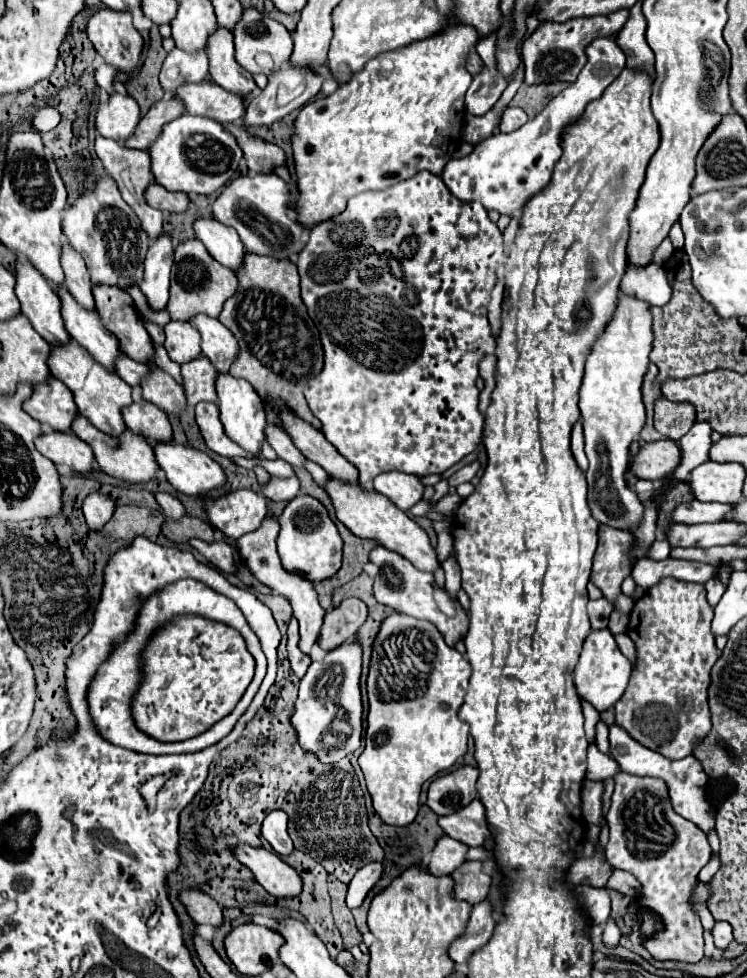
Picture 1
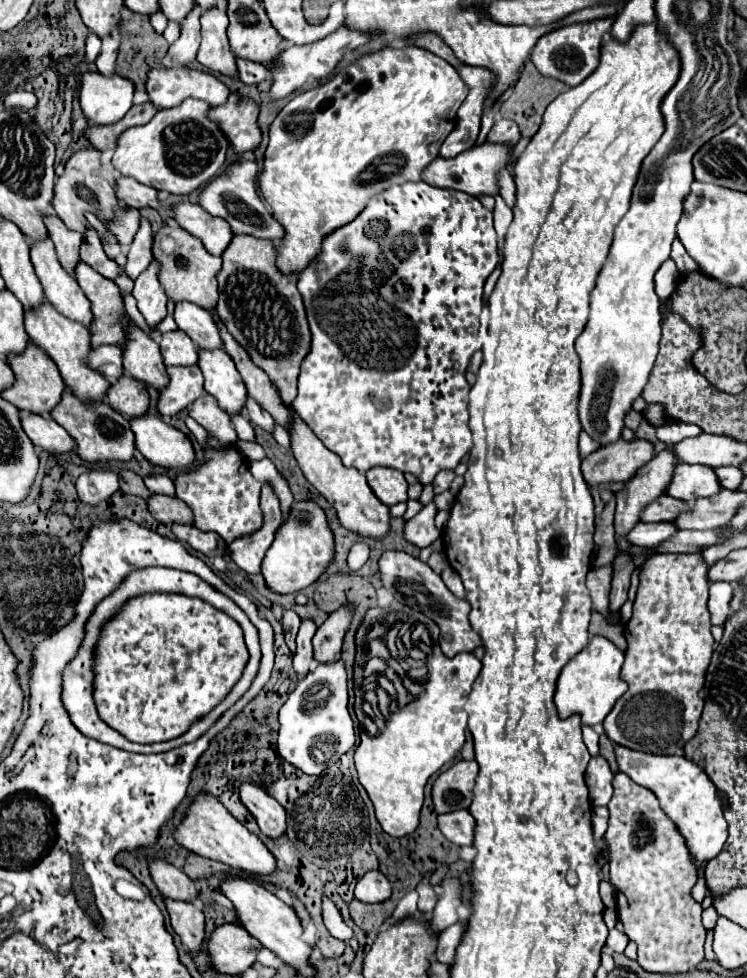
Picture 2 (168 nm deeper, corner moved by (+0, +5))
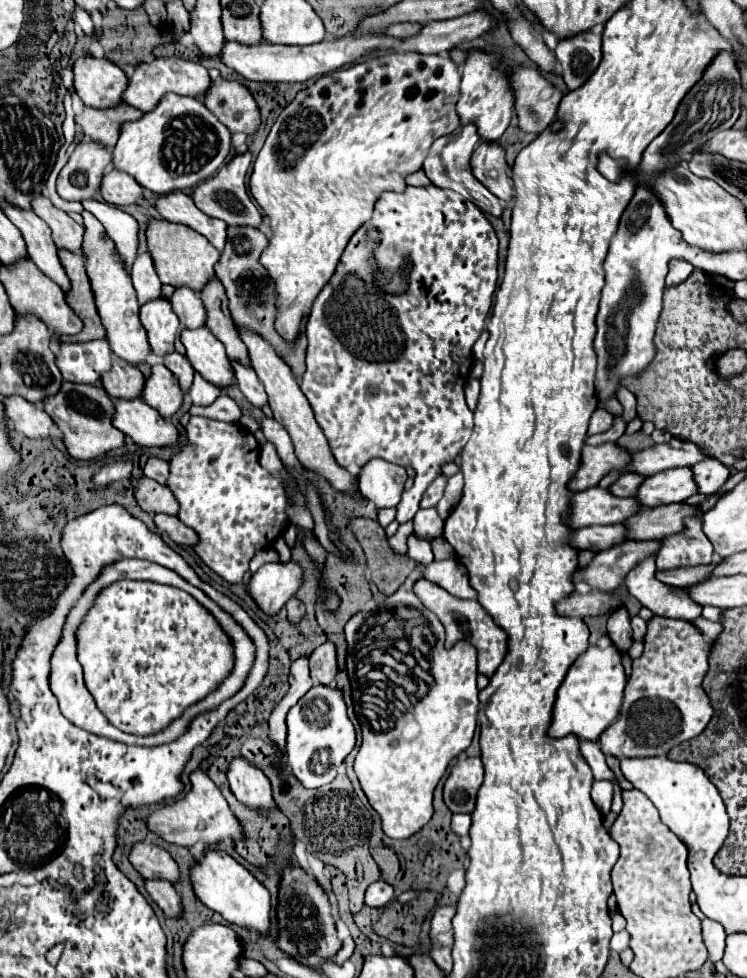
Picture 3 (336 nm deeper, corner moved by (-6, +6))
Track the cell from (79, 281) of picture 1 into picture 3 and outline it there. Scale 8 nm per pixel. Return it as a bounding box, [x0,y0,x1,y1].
[33,195,83,251]

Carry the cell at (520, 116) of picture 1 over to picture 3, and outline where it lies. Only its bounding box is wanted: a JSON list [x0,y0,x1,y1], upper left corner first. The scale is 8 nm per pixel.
[471,141,513,199]

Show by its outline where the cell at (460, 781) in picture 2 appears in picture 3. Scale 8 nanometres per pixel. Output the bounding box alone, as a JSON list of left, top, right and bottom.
[443,757,483,813]

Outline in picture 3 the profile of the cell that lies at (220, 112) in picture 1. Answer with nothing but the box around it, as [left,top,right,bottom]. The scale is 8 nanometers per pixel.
[123,57,211,113]

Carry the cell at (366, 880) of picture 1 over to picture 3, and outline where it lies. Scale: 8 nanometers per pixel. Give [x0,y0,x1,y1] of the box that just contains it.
[365,881,393,907]

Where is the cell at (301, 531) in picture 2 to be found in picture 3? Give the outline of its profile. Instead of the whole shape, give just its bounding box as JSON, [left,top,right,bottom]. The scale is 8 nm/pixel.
[247,561,303,615]

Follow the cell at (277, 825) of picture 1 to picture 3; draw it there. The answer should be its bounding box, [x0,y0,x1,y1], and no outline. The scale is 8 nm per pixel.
[227,759,277,811]

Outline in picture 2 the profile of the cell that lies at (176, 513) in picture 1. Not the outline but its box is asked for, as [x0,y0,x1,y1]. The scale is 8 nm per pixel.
[145,474,175,496]

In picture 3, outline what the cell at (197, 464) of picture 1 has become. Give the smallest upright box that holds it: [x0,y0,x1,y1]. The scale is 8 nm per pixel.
[113,399,181,447]

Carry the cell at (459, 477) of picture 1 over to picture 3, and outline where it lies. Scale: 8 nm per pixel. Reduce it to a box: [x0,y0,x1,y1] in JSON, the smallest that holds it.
[421,475,447,507]

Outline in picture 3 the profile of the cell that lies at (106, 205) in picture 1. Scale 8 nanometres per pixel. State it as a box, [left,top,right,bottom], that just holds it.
[57,141,111,201]

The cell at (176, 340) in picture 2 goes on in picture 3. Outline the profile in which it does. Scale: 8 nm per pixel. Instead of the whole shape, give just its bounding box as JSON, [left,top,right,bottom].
[163,351,195,391]

